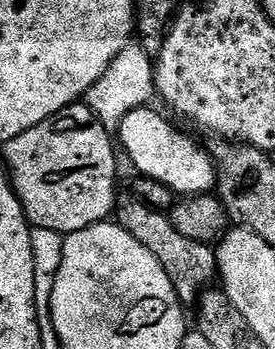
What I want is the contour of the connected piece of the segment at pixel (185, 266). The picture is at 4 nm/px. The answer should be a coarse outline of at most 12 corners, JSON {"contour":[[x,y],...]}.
{"contour":[[144,201],[117,223],[169,275],[183,306],[216,280],[216,250]]}

